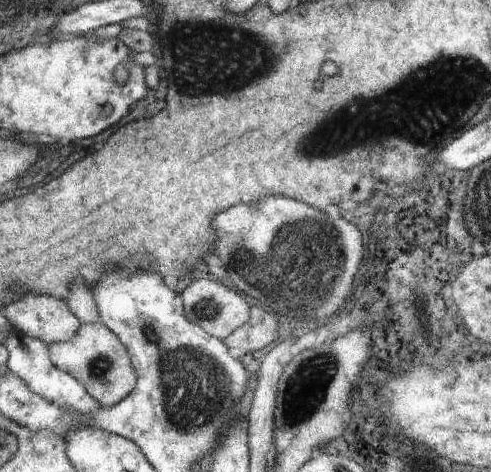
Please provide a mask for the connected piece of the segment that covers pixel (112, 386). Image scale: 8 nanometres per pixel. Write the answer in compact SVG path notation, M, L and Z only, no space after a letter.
M105 323L81 325L75 340L53 343L49 347L52 361L74 376L103 407L111 408L134 392L138 374L127 347Z

